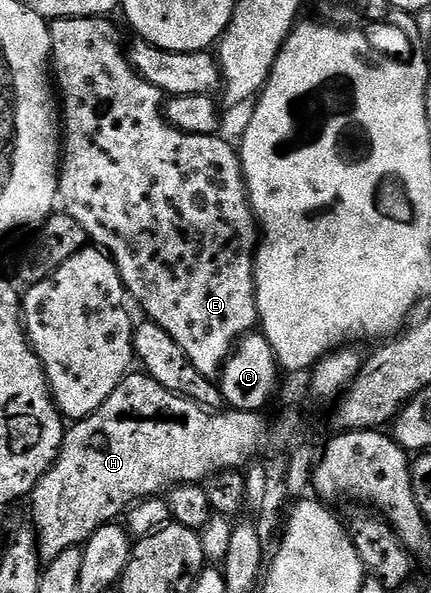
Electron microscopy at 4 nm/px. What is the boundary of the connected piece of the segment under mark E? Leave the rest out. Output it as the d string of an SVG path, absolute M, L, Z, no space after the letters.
M71 16L51 21L50 24L50 72L62 101L62 159L58 204L63 215L74 218L74 222L82 226L93 245L99 246L112 257L124 283L125 293L140 303L141 310L148 315L145 317L151 323L162 326L162 330L166 330L166 334L170 334L170 338L174 338L174 342L182 346L186 358L194 362L200 373L216 378L231 356L232 349L260 323L256 301L256 249L261 233L258 231L256 215L252 212L252 204L248 201L248 187L240 165L240 154L233 145L231 148L223 140L223 135L186 134L169 124L164 117L164 93L158 90L158 86L150 86L150 82L146 82L146 78L142 78L134 70L134 66L128 61L125 45L120 45L120 32L110 21L111 19L103 16Z

